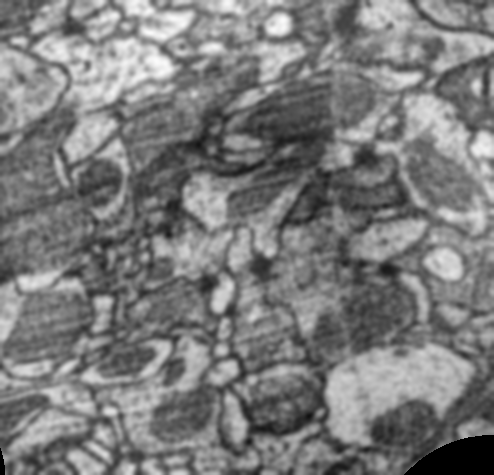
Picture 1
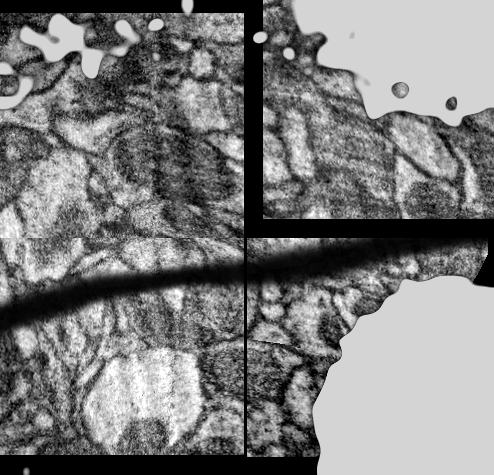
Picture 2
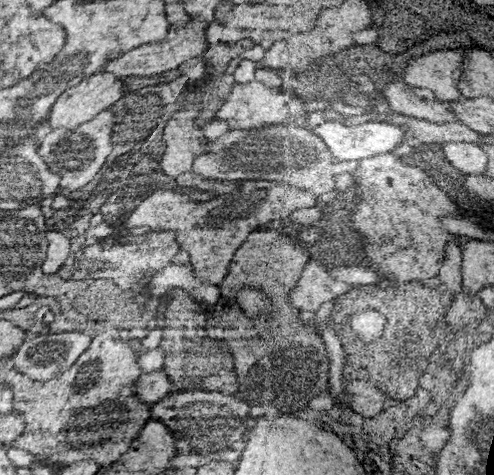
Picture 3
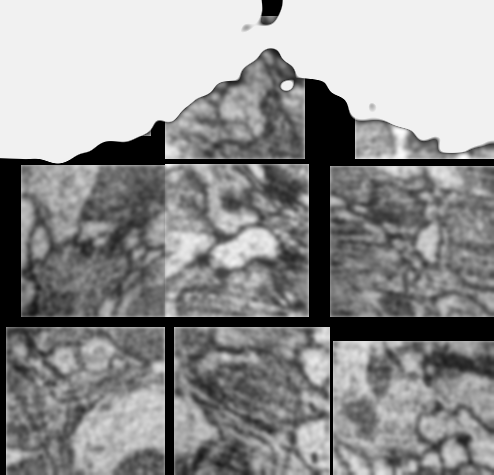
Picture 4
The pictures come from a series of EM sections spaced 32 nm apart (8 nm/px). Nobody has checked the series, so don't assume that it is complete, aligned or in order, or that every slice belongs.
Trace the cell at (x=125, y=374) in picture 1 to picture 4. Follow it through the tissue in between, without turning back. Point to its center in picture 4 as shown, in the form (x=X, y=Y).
(x=401, y=312)

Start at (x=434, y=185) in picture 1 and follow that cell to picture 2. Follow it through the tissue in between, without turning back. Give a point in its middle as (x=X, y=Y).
(x=60, y=219)

